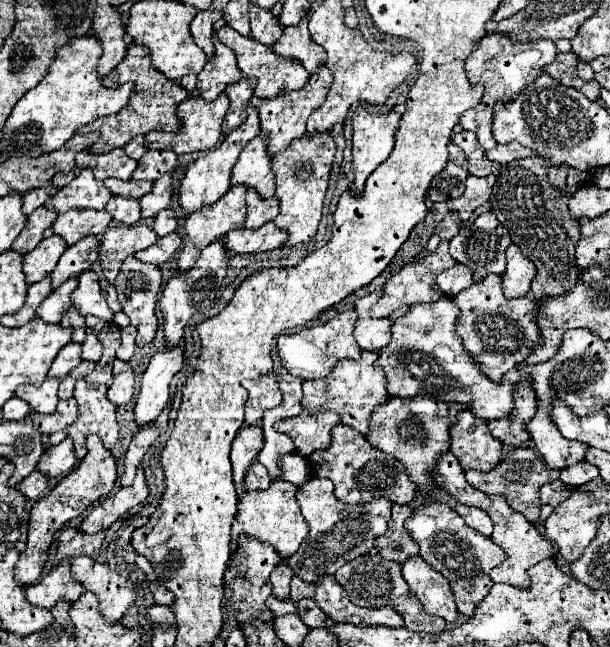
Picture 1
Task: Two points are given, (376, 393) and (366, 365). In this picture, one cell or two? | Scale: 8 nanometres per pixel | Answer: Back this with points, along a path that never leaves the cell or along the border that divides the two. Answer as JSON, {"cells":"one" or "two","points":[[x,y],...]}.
{"cells":"one","points":[[367,381]]}

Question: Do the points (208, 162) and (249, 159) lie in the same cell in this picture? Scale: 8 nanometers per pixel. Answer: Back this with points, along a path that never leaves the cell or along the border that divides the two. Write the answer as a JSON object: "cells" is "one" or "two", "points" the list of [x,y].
{"cells":"two","points":[[230,188],[229,179],[231,178],[232,166],[235,166],[244,146],[260,134]]}

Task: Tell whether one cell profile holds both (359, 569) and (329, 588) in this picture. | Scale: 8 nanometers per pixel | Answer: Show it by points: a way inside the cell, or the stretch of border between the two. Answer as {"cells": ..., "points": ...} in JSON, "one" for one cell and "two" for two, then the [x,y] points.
{"cells":"two","points":[[334,575],[335,581],[347,591],[350,600],[355,605],[366,608],[394,606],[403,616],[404,626]]}

